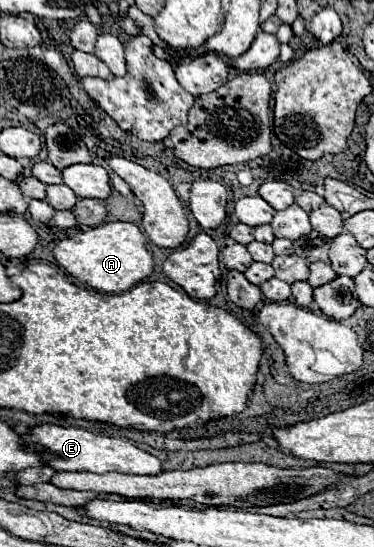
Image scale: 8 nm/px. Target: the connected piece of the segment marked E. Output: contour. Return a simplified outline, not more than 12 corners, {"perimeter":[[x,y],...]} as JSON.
{"perimeter":[[41,424],[23,434],[53,470],[159,474],[123,438]]}

